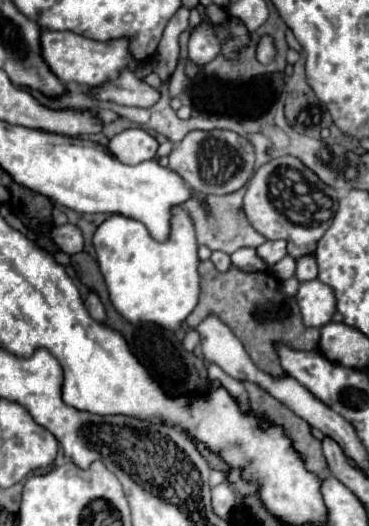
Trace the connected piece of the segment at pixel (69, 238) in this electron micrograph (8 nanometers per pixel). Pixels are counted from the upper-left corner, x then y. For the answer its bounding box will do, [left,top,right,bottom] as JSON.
[51,224,85,254]

